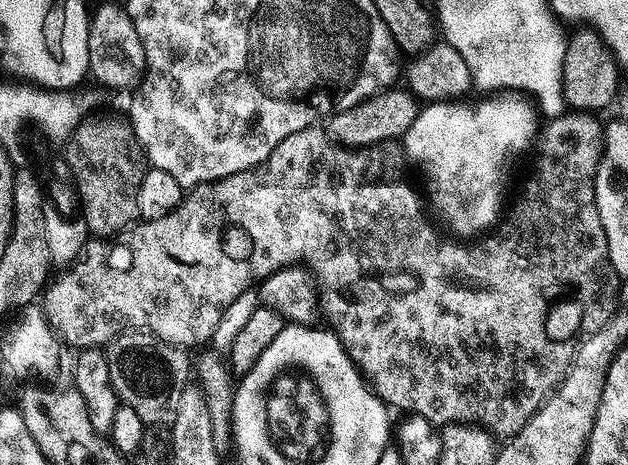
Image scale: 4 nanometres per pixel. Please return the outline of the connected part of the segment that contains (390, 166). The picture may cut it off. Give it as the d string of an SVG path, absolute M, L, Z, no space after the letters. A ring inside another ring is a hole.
M568 110L562 116L551 117L545 128L543 125L542 132L543 136L545 132L545 136L544 141L543 136L539 141L540 157L536 160L536 172L529 178L525 192L516 202L510 216L510 230L507 232L506 229L497 227L491 234L475 242L457 242L452 238L443 240L432 229L432 224L424 217L419 202L412 197L411 186L404 181L406 157L403 147L396 140L383 140L381 144L363 147L345 146L334 140L325 129L323 132L320 126L303 128L282 138L282 142L278 142L278 146L274 146L272 153L258 166L242 170L238 174L230 174L221 180L211 180L208 184L199 184L197 188L191 189L170 214L157 220L133 223L115 239L89 239L75 265L69 267L58 280L53 279L47 285L43 310L60 340L65 345L73 344L76 350L104 346L121 332L144 329L168 344L192 350L195 344L207 345L211 341L223 311L239 295L259 285L261 280L278 270L303 265L311 272L318 289L318 308L323 319L324 316L328 319L327 327L335 332L344 349L348 351L348 356L359 368L361 376L385 404L393 409L406 408L404 410L407 413L426 418L437 426L474 424L492 433L493 437L511 438L518 434L518 430L522 430L522 426L526 426L536 409L563 380L564 373L572 367L572 361L576 358L577 348L574 345L568 342L552 344L548 340L544 332L546 298L552 298L552 316L556 318L556 292L562 286L572 282L592 284L594 278L594 284L600 284L598 278L606 282L606 288L610 284L610 270L604 270L604 259L611 262L606 246L606 230L602 228L602 218L596 205L596 167L600 165L600 155L604 153L604 124L592 116L595 115L588 110Z

